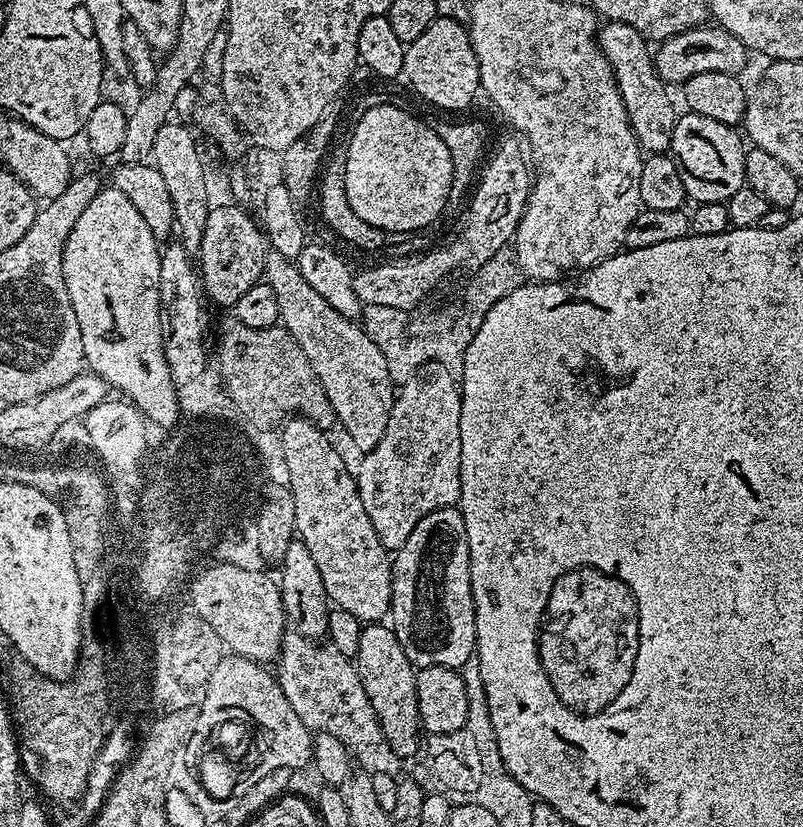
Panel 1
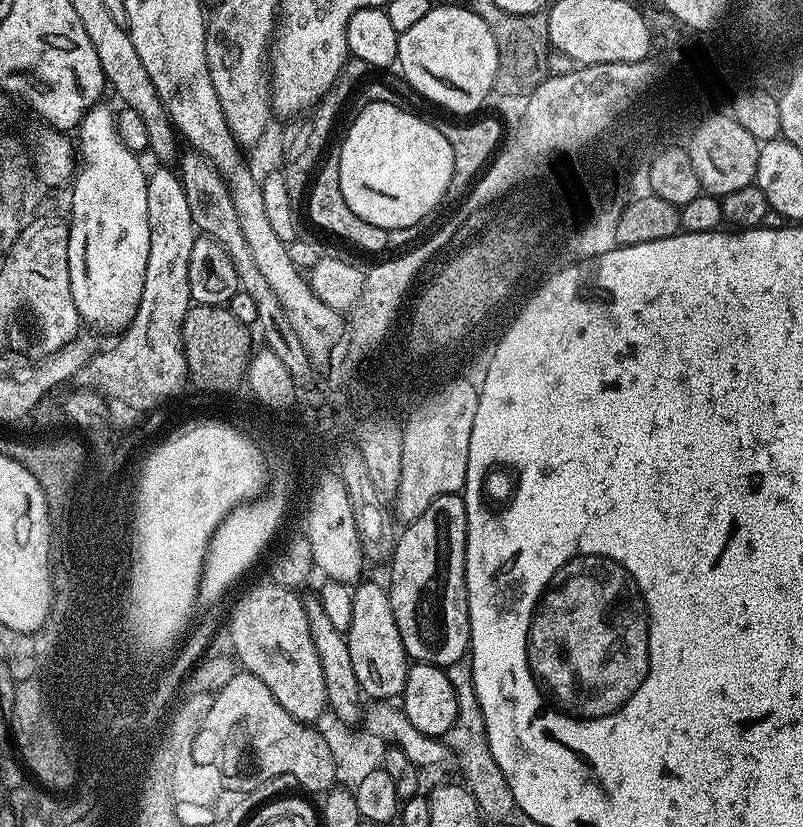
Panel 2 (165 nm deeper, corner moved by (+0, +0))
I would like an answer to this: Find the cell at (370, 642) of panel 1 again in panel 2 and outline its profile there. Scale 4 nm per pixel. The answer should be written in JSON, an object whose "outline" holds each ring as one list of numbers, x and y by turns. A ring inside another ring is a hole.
{"outline":[[366,584,360,590,359,588,352,593,352,601,354,602,354,618,350,618,350,630,346,634,348,642,348,649,350,650,350,666,354,666,354,678,358,678,358,686,360,687,361,693,365,697,375,700,391,701,396,696,399,697,404,691,406,686,406,674,410,667,410,661,408,658,408,651,402,646,402,638,398,634,398,622,394,622,394,614,392,613,392,607,388,601,388,593,383,587,380,588,376,584]]}

